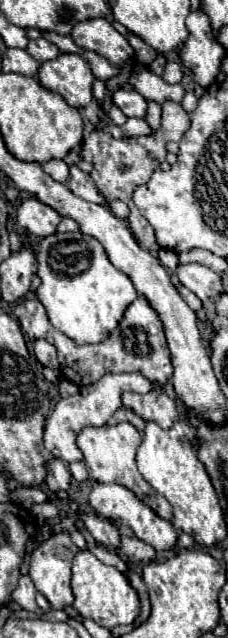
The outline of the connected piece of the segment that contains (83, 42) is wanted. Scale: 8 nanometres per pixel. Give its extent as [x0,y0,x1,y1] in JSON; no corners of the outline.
[71,18,133,66]

